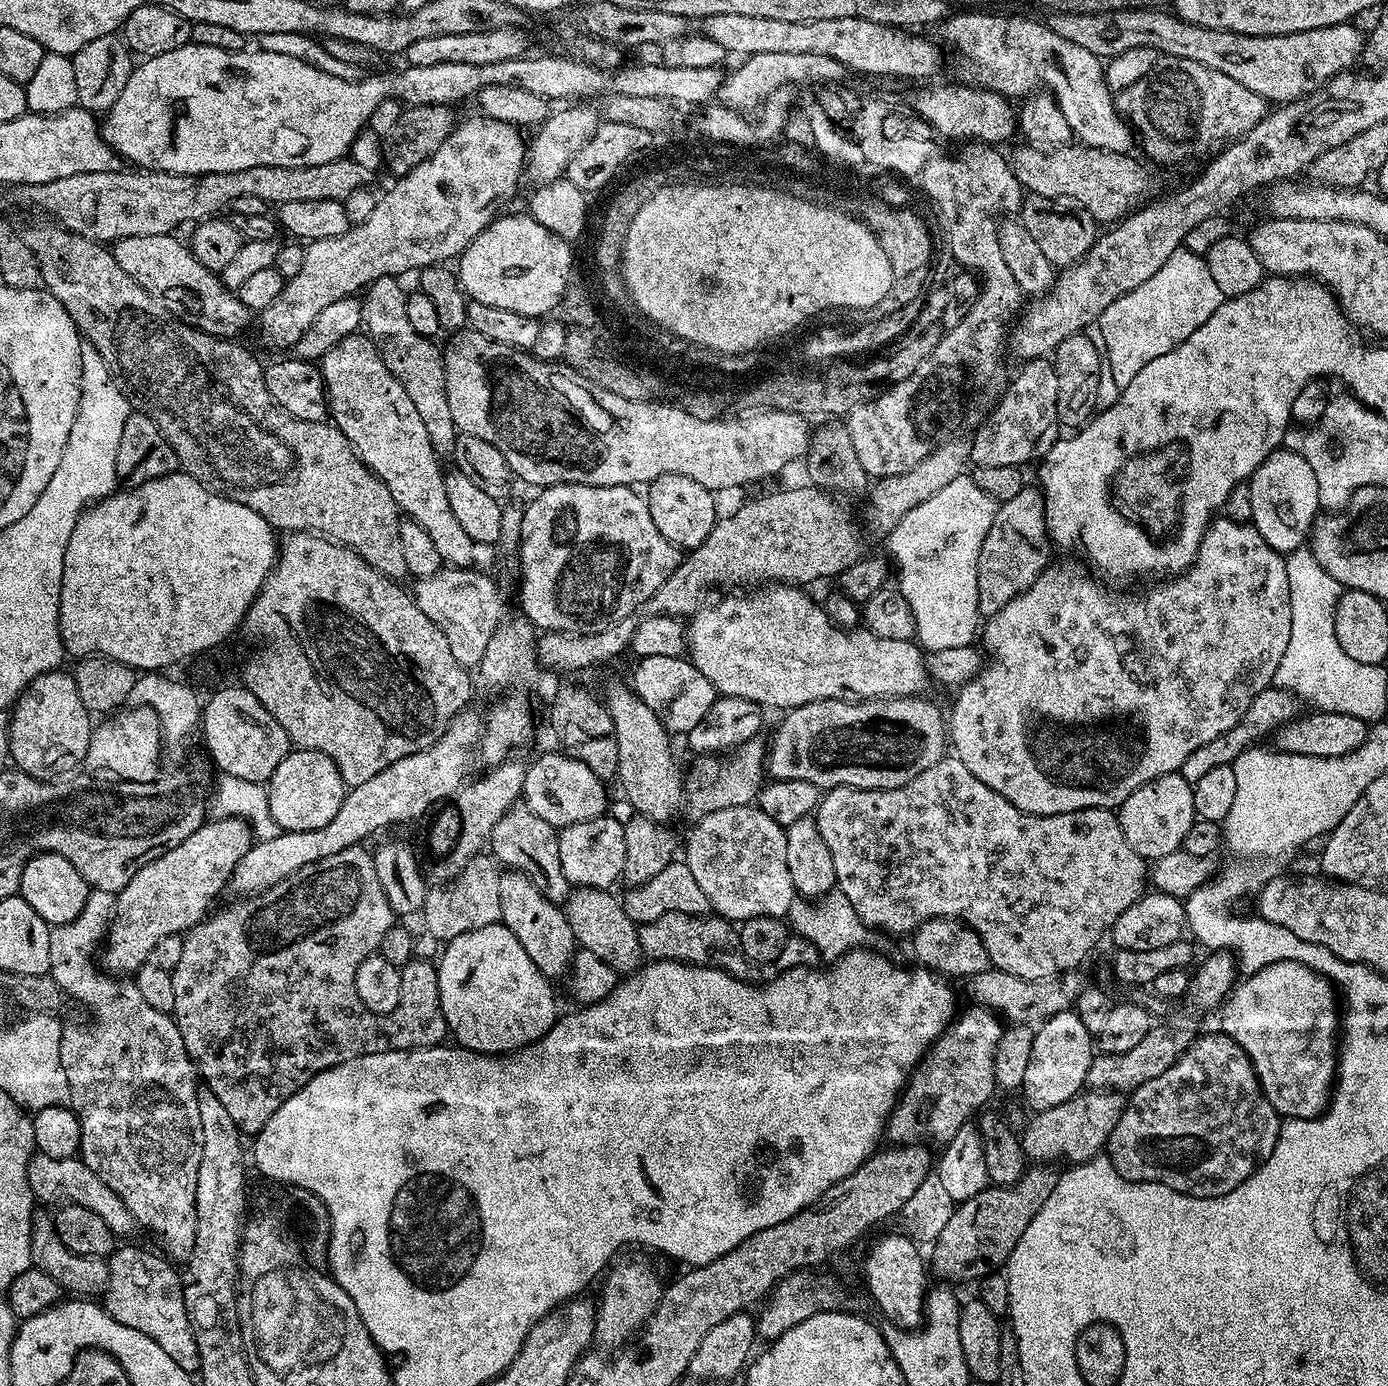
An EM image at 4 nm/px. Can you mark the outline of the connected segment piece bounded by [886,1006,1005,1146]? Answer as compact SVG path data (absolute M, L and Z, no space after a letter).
M971 1007L965 1012L963 1009L953 1019L948 1031L925 1052L924 1059L908 1077L908 1083L888 1118L886 1136L892 1139L889 1141L893 1145L908 1146L913 1142L931 1142L936 1146L948 1144L960 1127L969 1123L987 1105L984 1103L997 1094L995 1055L1005 1025L1001 1017L988 1008Z

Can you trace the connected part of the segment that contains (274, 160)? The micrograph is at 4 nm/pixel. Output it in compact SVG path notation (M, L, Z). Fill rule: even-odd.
M189 42L178 46L178 50L170 50L167 54L141 59L133 67L126 87L122 89L122 94L118 94L118 102L114 102L114 106L108 109L103 117L104 140L115 150L117 156L123 158L127 163L128 160L132 163L129 165L150 172L201 176L211 172L250 170L250 166L322 166L322 162L342 160L349 155L352 143L367 127L370 114L374 112L380 102L380 96L384 96L384 92L388 92L388 88L390 88L388 78L379 78L377 73L367 76L368 78L362 80L360 80L361 78L351 80L334 78L332 74L326 74L309 64L278 62L277 56L269 52L259 50L227 52L226 50L218 50L214 46L202 46Z

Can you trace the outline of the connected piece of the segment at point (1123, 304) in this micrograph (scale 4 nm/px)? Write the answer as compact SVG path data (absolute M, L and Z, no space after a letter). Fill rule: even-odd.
M1183 246L1176 248L1154 278L1146 278L1142 286L1110 302L1100 315L1098 340L1102 345L1106 376L1112 379L1113 389L1130 386L1134 374L1138 374L1146 362L1162 358L1162 354L1190 338L1190 334L1194 334L1194 330L1198 330L1198 326L1202 326L1202 322L1206 322L1206 318L1210 318L1225 299L1210 274L1207 259Z

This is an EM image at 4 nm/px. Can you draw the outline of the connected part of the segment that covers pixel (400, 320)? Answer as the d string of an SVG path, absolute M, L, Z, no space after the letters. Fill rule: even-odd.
M383 276L364 289L363 327L367 336L376 344L382 362L386 362L390 374L394 374L394 378L402 382L402 390L410 394L410 402L414 402L414 407L418 409L437 456L448 458L452 456L458 433L454 426L454 417L450 414L450 402L446 398L444 353L439 347L436 349L435 339L418 334L418 330L414 330L406 314L408 292L400 282L397 277Z

